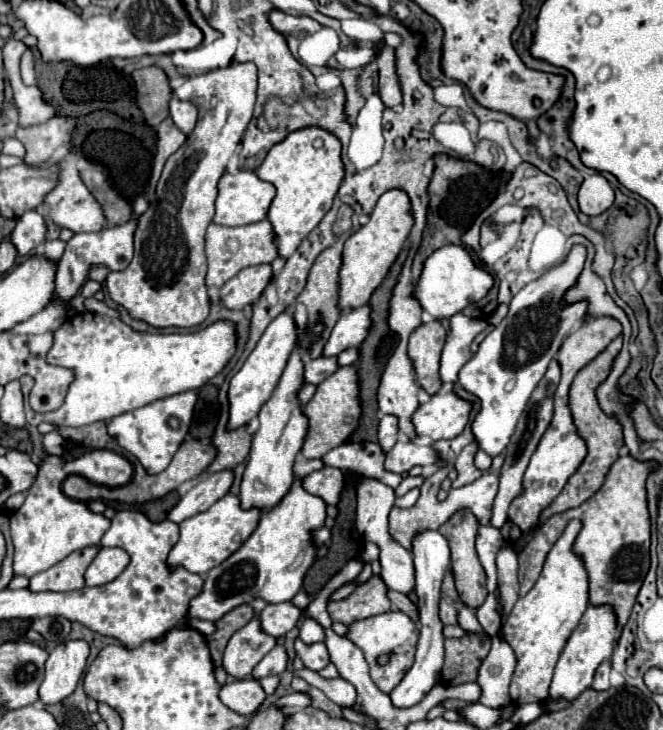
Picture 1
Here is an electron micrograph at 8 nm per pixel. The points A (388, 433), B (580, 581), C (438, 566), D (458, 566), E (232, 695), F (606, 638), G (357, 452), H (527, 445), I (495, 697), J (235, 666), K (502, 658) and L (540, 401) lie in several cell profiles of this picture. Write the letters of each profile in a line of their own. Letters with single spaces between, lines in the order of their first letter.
A
B
C
D
E
F
G
H L
I K
J

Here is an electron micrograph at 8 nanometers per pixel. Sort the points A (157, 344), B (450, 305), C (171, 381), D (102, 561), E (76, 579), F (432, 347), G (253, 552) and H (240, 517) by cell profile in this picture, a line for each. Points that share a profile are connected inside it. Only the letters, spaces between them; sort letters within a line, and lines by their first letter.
A C
B
D
E
F
G
H

